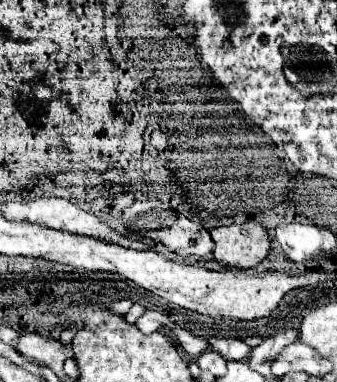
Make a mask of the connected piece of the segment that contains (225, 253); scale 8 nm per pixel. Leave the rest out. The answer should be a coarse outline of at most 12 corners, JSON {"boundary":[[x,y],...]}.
{"boundary":[[257,222],[213,228],[213,260],[255,268],[271,248]]}

